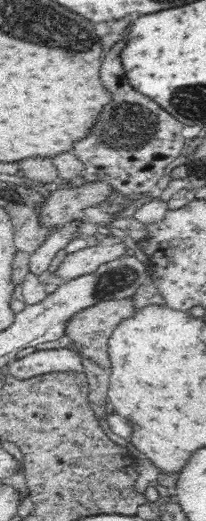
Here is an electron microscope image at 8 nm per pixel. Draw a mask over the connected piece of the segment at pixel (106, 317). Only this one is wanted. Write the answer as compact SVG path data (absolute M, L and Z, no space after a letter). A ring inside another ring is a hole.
M132 297L125 299L109 299L99 302L93 307L88 307L79 313L76 313L66 325L66 339L73 341L73 351L77 352L80 357L84 356L93 360L99 367L106 368L111 365L109 363L109 344L108 339L112 331L128 317L135 315L137 311Z

